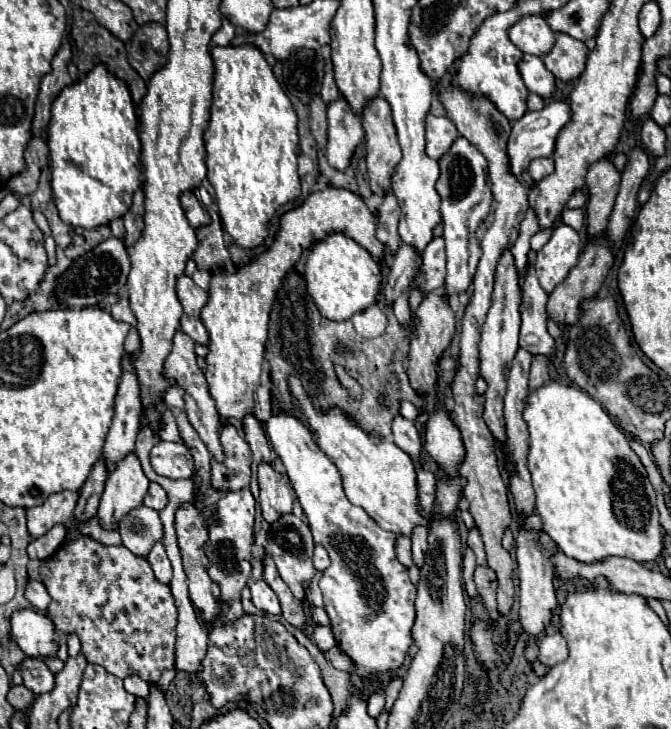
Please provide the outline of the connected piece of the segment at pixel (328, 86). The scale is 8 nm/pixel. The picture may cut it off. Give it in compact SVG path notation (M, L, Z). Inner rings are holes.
M330 63L324 67L324 81L322 81L322 91L320 91L320 95L322 95L322 99L324 99L326 103L332 101L332 97L338 97L338 95L340 95L338 87L336 87L336 81L334 81L334 69L332 69Z

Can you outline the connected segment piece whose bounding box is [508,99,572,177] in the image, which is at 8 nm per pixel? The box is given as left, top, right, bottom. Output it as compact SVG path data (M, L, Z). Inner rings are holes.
M552 99L540 111L526 111L526 115L512 125L512 133L508 139L508 157L510 157L510 169L516 177L520 177L520 173L528 169L532 159L552 157L556 137L562 131L562 127L570 121L570 117L572 117L570 115L570 103L562 101L562 99L558 99L558 101Z

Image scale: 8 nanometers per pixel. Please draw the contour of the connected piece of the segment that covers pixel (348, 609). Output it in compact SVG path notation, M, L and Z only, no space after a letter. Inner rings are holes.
M288 413L272 415L268 423L262 425L264 433L268 435L274 451L282 459L286 473L290 477L290 483L298 495L298 501L304 509L304 515L308 517L308 525L312 529L314 541L320 543L328 555L330 555L330 567L322 573L320 579L320 591L324 597L324 611L328 613L332 635L344 655L350 657L354 663L354 671L364 681L370 681L372 685L384 685L386 679L404 665L404 659L408 655L408 649L412 647L412 625L414 625L414 599L416 599L416 585L408 577L408 569L398 561L394 543L396 535L390 531L384 531L362 507L352 505L342 489L342 479L336 469L336 465L320 451L316 445L312 431L298 421L296 417Z

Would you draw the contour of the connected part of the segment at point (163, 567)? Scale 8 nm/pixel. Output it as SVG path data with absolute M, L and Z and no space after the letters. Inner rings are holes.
M162 543L152 547L152 553L148 555L148 563L150 563L152 571L154 571L154 577L160 583L170 585L170 581L172 581L172 567L170 567L170 561L168 561L168 557L164 553L164 545Z

